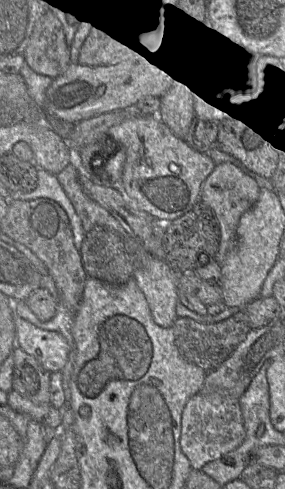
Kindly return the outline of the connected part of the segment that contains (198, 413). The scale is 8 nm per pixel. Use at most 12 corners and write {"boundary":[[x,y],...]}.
{"boundary":[[193,395],[180,446],[193,469],[246,436],[239,398]]}

